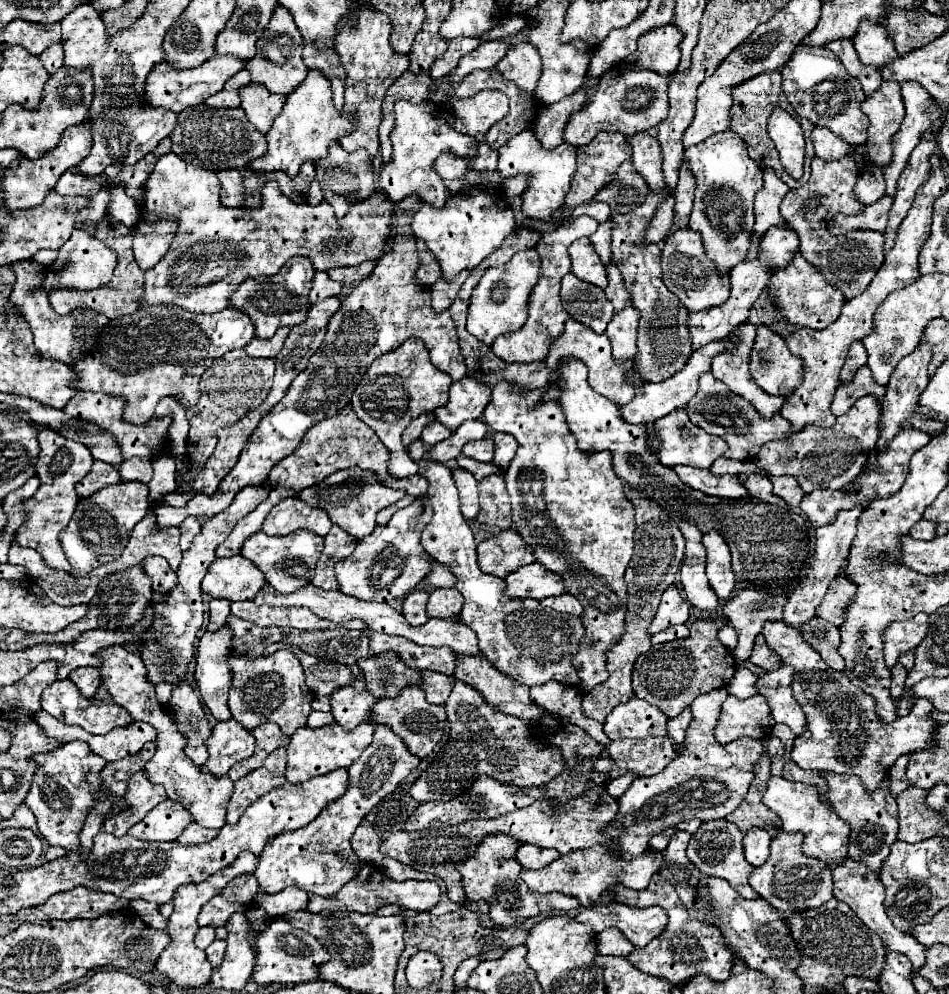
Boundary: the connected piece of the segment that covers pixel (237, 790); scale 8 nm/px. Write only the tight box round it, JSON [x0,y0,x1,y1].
[226,749,288,823]

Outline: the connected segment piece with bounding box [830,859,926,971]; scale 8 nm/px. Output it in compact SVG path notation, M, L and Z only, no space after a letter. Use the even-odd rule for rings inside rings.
M842 859L838 865L830 865L832 869L832 877L834 877L834 897L838 901L844 901L846 905L850 905L850 909L874 931L880 935L880 939L884 941L886 947L894 949L894 951L900 951L904 953L910 961L912 961L912 967L914 971L922 967L924 963L924 949L912 935L908 933L902 933L898 929L894 929L892 921L888 919L886 911L884 911L884 885L880 883L880 877L876 873L872 873L868 867L864 867L862 863L856 863L852 859Z

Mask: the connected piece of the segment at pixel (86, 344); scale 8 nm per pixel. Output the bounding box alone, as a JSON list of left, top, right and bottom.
[10,261,108,365]

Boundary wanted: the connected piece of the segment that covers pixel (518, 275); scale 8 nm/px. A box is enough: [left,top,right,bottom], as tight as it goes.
[466,249,540,345]

